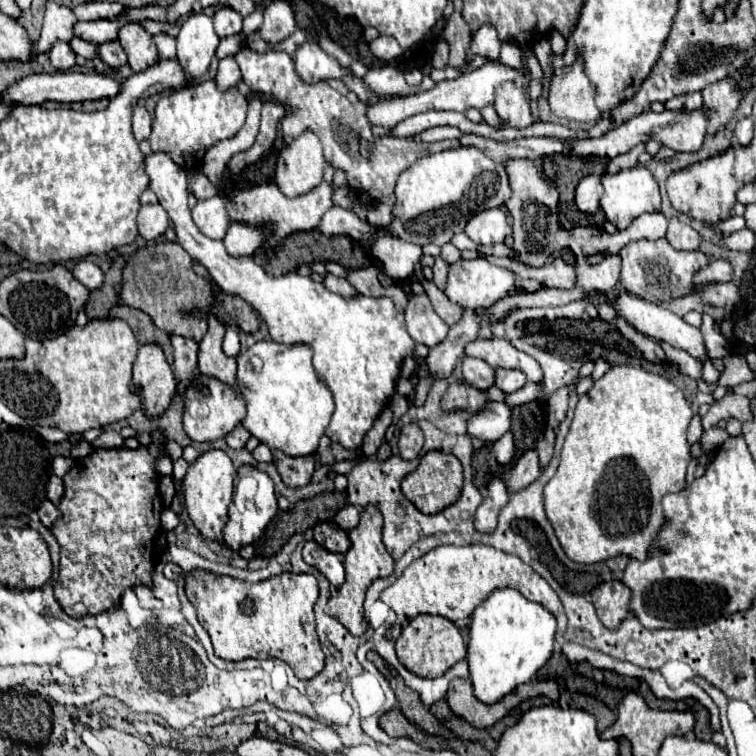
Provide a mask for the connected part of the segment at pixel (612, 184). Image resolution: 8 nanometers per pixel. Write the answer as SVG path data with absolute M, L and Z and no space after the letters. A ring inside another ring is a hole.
M632 167L632 169L620 171L616 175L608 175L606 173L602 177L602 185L604 185L604 195L600 197L600 207L606 213L606 219L618 231L624 231L642 213L660 211L660 191L658 191L658 183L654 181L652 173L646 167Z

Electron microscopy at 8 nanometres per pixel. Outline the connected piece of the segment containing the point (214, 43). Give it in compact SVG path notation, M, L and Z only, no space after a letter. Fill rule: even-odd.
M192 13L178 33L178 61L190 77L200 77L208 71L210 61L216 55L220 37L214 31L212 17L204 13Z

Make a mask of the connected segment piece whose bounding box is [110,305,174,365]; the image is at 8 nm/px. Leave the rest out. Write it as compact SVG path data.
M116 305L110 309L110 317L112 319L122 319L130 325L132 333L136 335L136 341L140 345L148 345L148 343L156 343L162 347L164 355L166 355L166 361L170 365L174 365L174 357L172 357L172 349L170 349L170 337L166 331L158 329L154 325L154 321L140 309L134 309L134 307L128 307L128 305Z

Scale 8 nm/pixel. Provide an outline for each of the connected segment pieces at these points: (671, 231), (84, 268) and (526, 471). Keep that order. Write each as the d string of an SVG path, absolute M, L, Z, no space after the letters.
M670 219L666 239L676 249L698 249L700 247L700 235L696 229L692 229L688 223L682 223L678 219Z
M82 259L82 261L76 263L76 267L72 269L72 275L74 275L84 287L88 287L90 291L100 289L100 285L104 283L104 271L102 271L96 263L86 261L86 259Z
M526 451L518 461L516 465L512 467L508 479L506 479L506 487L510 493L516 493L516 491L522 491L524 487L528 487L532 481L536 481L536 477L540 477L542 469L538 465L538 457L536 457L536 451Z

